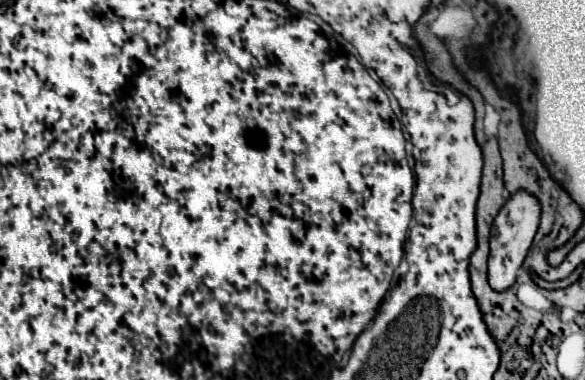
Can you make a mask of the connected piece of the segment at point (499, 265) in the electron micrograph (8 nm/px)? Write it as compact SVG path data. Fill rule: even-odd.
M516 191L510 195L496 215L492 223L492 235L490 235L490 261L488 261L488 281L494 291L504 291L516 281L516 273L522 267L526 253L534 241L534 235L540 225L542 207L538 199L532 199L528 191Z

